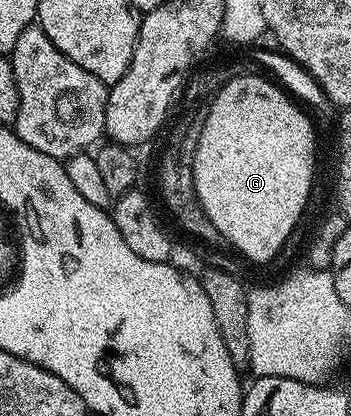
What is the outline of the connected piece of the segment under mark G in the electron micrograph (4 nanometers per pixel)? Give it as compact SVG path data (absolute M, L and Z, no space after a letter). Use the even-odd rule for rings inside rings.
M261 76L236 77L221 86L208 108L192 162L200 208L223 239L256 264L274 259L287 242L288 235L295 230L308 204L312 175L316 172L316 132L308 112L280 84L271 79L263 80Z

